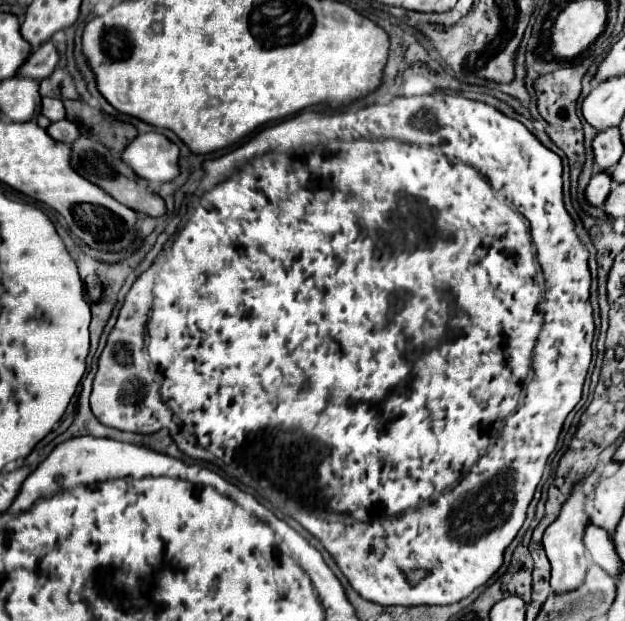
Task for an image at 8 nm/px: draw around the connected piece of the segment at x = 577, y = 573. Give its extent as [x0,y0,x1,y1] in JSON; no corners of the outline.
[543,475,593,593]

